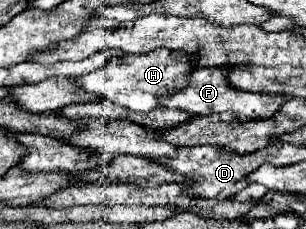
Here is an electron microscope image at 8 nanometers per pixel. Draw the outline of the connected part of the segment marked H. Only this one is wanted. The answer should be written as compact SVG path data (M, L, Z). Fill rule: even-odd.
M161 48L149 54L127 54L123 58L111 58L109 64L105 64L103 68L77 78L77 84L87 92L93 92L133 112L149 112L159 106L159 96L169 96L181 90L195 68L197 66L193 64L193 56L181 56L179 52L169 52Z

